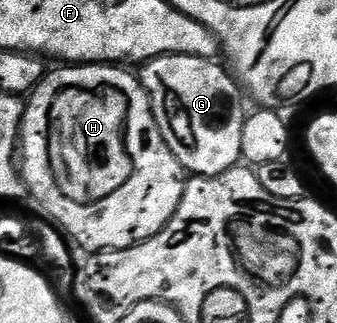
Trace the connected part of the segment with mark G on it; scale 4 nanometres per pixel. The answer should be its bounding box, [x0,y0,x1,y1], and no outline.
[138,56,245,176]

